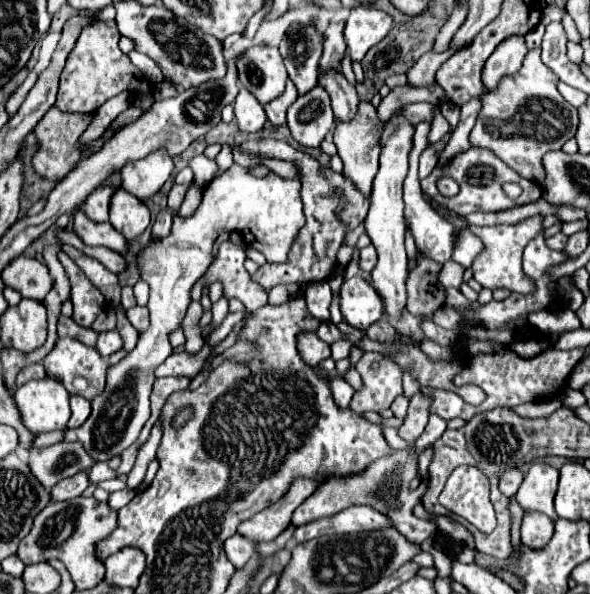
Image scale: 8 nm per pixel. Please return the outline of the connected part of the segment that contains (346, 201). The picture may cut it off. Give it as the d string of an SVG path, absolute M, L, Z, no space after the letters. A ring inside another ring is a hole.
M258 138L258 140L248 140L238 144L240 152L246 152L254 158L276 158L276 160L290 160L298 168L298 180L302 184L302 202L304 202L304 214L306 214L306 224L298 232L290 256L286 262L273 264L266 262L251 275L258 284L266 290L270 290L277 284L308 284L308 282L322 282L330 280L330 276L336 274L336 252L342 246L344 236L354 230L362 220L366 218L366 208L370 208L370 200L354 188L352 180L346 178L344 174L334 172L332 168L324 168L314 156L300 152L292 148L288 142L276 140L276 138ZM340 188L342 196L340 198L326 198L334 196L334 190ZM336 212L342 212L342 220L338 218Z

